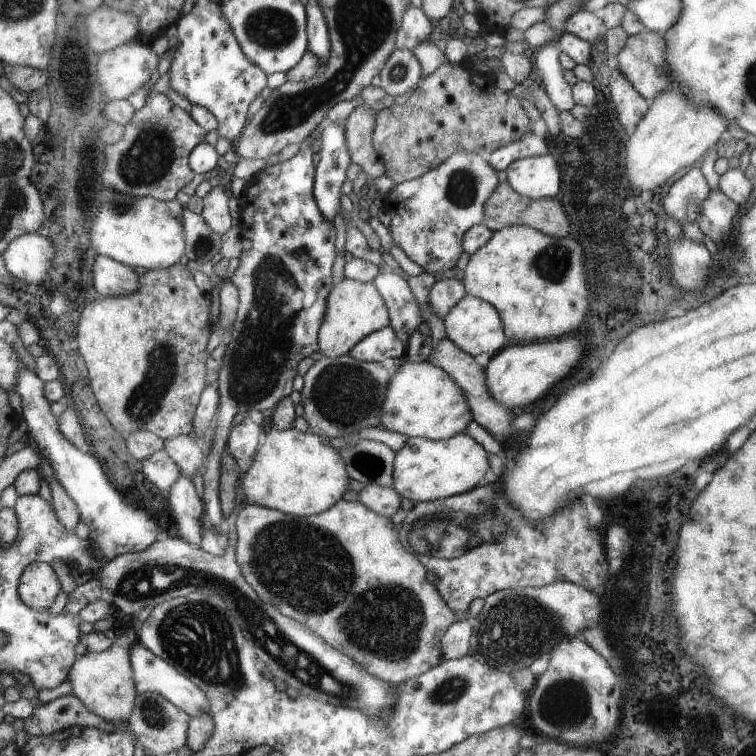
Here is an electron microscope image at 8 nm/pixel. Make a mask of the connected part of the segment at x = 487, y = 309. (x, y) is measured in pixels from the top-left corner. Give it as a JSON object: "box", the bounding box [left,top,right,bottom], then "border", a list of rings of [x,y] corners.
{"box":[442,295,507,357],"border":[[[464,295],[462,300],[459,300],[442,320],[447,334],[446,338],[454,341],[459,349],[473,357],[477,354],[482,354],[482,352],[493,356],[506,346],[507,334],[504,334],[504,323],[500,312],[498,312],[493,303],[481,298]]]}

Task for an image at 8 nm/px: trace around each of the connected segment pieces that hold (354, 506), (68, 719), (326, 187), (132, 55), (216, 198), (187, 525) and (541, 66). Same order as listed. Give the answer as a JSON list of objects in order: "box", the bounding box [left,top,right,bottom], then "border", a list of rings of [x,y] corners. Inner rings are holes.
[{"box":[236,499,460,685],"border":[[[343,499],[325,510],[324,513],[307,517],[297,517],[270,507],[249,503],[244,509],[240,510],[237,516],[236,530],[237,563],[240,565],[246,582],[256,590],[260,600],[275,606],[281,611],[283,617],[293,618],[296,622],[309,627],[310,630],[325,639],[330,646],[359,662],[371,675],[394,685],[400,685],[401,682],[420,676],[440,663],[440,654],[442,654],[440,652],[440,638],[444,636],[448,627],[460,618],[442,598],[441,591],[437,589],[437,586],[426,579],[427,571],[421,563],[421,559],[417,557],[417,554],[407,551],[401,540],[398,540],[398,530],[396,530],[396,525],[392,523],[390,517],[379,515],[377,511],[370,510],[370,507],[367,507],[363,502],[345,501]]]},{"box":[29,695,115,736],"border":[[[62,695],[44,706],[34,709],[34,716],[29,722],[32,736],[48,736],[56,731],[78,725],[94,727],[111,733],[115,728],[112,723],[90,712],[76,696]]]},{"box":[314,122,351,223],"border":[[[325,122],[321,134],[322,149],[317,166],[317,184],[314,196],[325,219],[332,223],[336,214],[341,212],[341,188],[346,178],[346,170],[351,163],[349,148],[346,144],[345,125]]]},{"box":[96,40,158,100],"border":[[[140,40],[128,41],[99,54],[96,64],[99,85],[107,100],[126,99],[150,80],[158,56]]]},{"box":[202,186,232,234],"border":[[[222,186],[211,188],[210,192],[203,199],[202,218],[206,224],[218,234],[228,233],[232,226],[230,210],[228,210],[228,196]]]},{"box":[168,472,205,548],"border":[[[181,472],[178,480],[169,490],[168,500],[172,516],[177,526],[177,533],[188,544],[200,548],[204,528],[200,523],[205,506],[203,499],[196,493],[196,480],[187,477]]]},{"box":[531,41,577,111],"border":[[[555,41],[531,54],[534,74],[554,106],[559,111],[571,111],[577,102],[573,98],[573,87],[564,79],[564,69],[558,61],[560,53],[558,41]]]}]

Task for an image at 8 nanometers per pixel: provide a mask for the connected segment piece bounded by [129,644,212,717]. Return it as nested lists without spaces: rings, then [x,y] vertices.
[[[142,644],[133,645],[129,655],[138,693],[154,691],[164,695],[171,703],[174,703],[174,706],[186,711],[191,717],[199,717],[206,713],[212,714],[210,698],[207,697],[201,687],[192,682],[190,678],[183,675],[181,671],[178,671],[170,663],[155,655],[153,651],[142,646]]]

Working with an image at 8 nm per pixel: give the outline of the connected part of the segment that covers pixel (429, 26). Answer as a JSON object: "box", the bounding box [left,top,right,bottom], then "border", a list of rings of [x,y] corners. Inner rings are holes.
{"box":[397,4,435,49],"border":[[[410,4],[397,33],[397,48],[413,49],[428,40],[435,34],[435,24],[422,8]]]}

